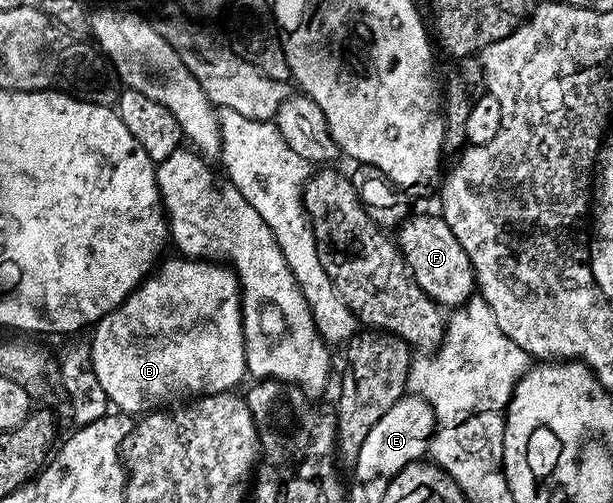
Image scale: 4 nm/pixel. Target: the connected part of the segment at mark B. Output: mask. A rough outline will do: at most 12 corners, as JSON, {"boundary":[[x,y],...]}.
{"boundary":[[166,258],[91,331],[140,417],[247,375],[241,283]]}

